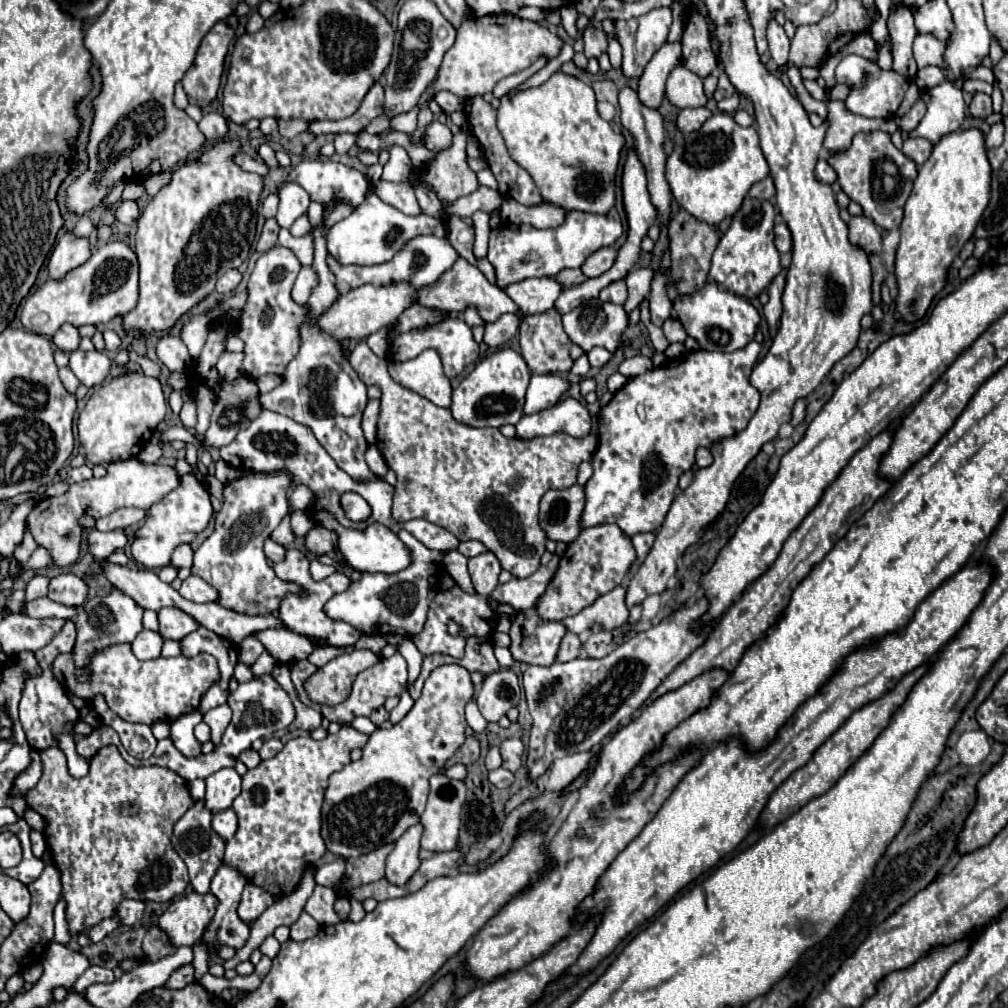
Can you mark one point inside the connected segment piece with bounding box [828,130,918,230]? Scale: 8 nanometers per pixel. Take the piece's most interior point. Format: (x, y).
(874, 173)

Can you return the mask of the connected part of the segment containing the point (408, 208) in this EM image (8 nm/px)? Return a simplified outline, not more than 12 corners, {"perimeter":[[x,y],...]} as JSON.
{"perimeter":[[408,182],[372,184],[378,198],[402,214],[416,216],[418,202]]}

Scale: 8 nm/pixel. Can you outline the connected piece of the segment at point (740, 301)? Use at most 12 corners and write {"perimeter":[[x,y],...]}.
{"perimeter":[[708,282],[674,310],[700,348],[748,346],[762,320]]}

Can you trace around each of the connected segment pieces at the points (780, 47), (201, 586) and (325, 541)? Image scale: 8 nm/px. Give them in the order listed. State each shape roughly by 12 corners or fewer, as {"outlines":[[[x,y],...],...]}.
{"outlines":[[[772,18],[768,24],[768,46],[774,62],[788,62],[790,40]],[[200,576],[182,582],[180,594],[192,602],[218,602],[220,594]],[[314,526],[306,550],[314,556],[336,548],[336,534]]]}

